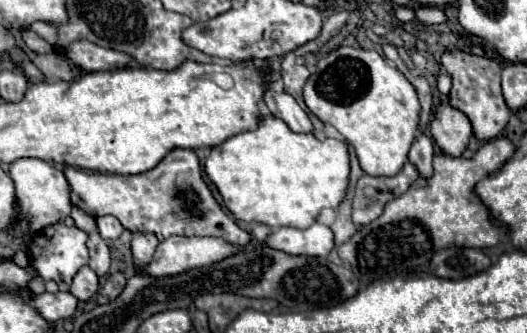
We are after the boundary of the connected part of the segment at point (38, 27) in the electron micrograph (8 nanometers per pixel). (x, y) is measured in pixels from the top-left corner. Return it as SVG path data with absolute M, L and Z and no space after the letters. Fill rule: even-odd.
M34 22L28 26L28 30L36 32L38 36L42 36L44 40L48 40L52 46L54 46L54 26L48 24L48 22Z

